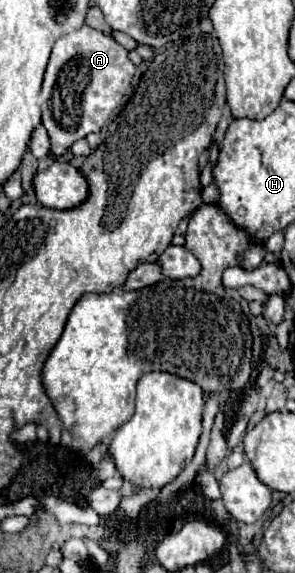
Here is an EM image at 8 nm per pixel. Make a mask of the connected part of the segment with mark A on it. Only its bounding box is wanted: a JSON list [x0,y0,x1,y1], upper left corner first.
[40,25,136,155]

